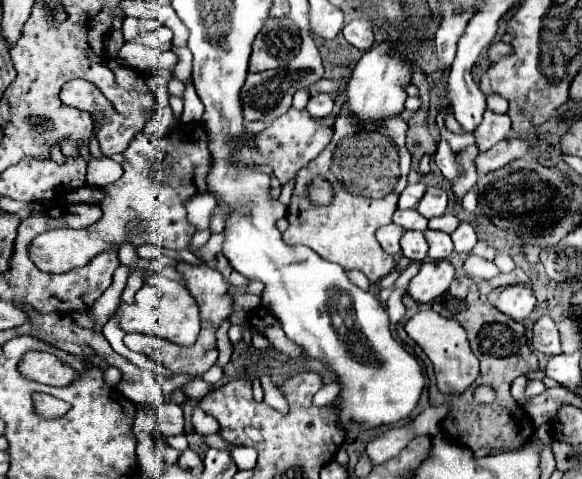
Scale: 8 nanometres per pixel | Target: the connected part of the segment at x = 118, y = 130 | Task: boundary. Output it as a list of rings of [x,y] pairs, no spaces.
[[[82,78],[70,80],[70,82],[62,88],[60,100],[62,100],[64,104],[68,104],[68,106],[76,106],[78,110],[90,112],[90,114],[96,118],[96,122],[98,122],[96,138],[98,138],[98,142],[100,142],[100,150],[102,150],[104,156],[112,156],[112,154],[116,154],[116,152],[124,152],[124,148],[128,148],[130,140],[132,140],[132,138],[142,130],[142,126],[146,124],[146,118],[144,118],[142,114],[132,114],[130,118],[120,116],[120,114],[114,110],[114,106],[110,104],[110,100],[108,100],[94,84],[90,84],[88,80],[82,80]]]

